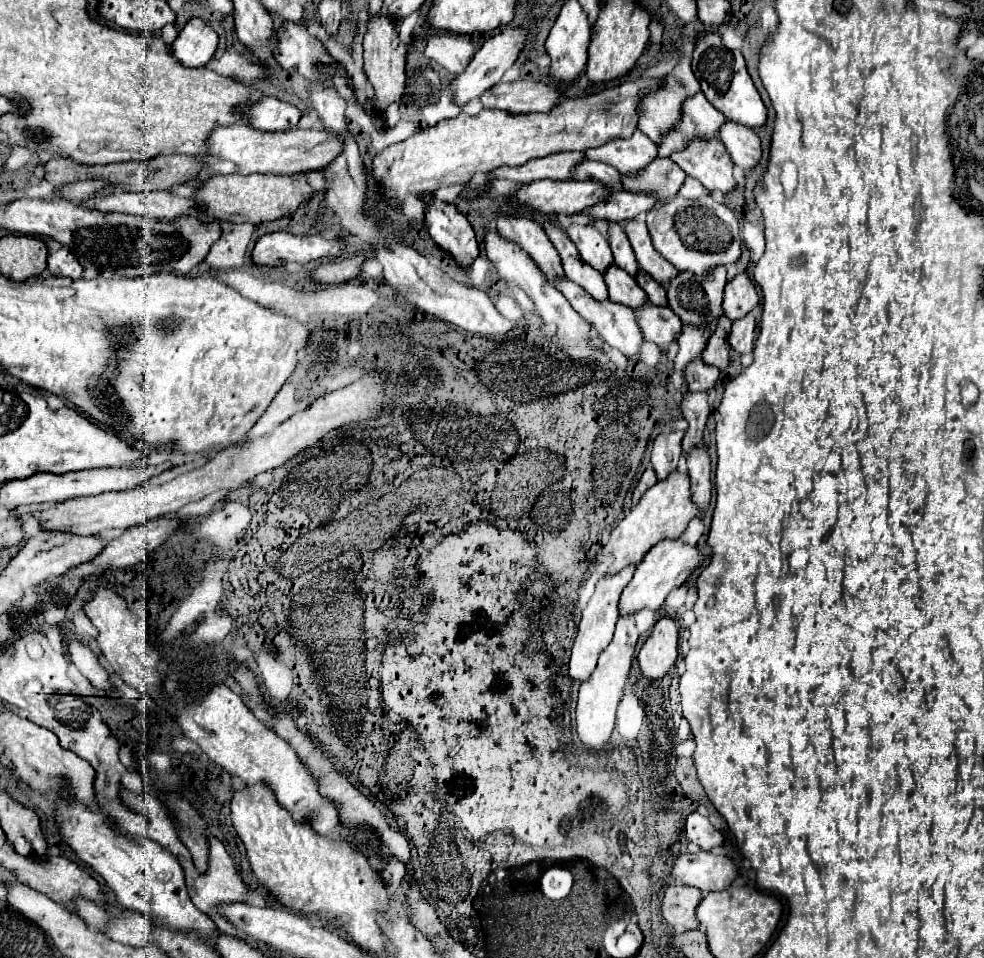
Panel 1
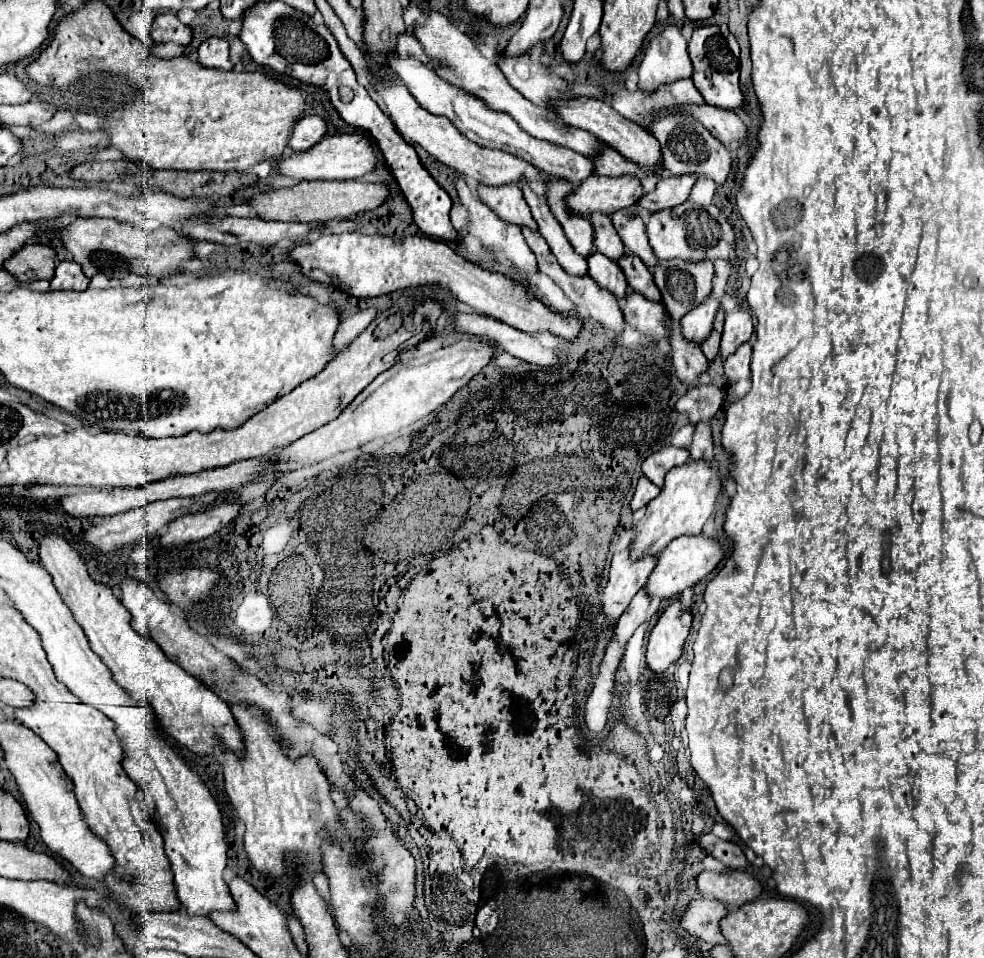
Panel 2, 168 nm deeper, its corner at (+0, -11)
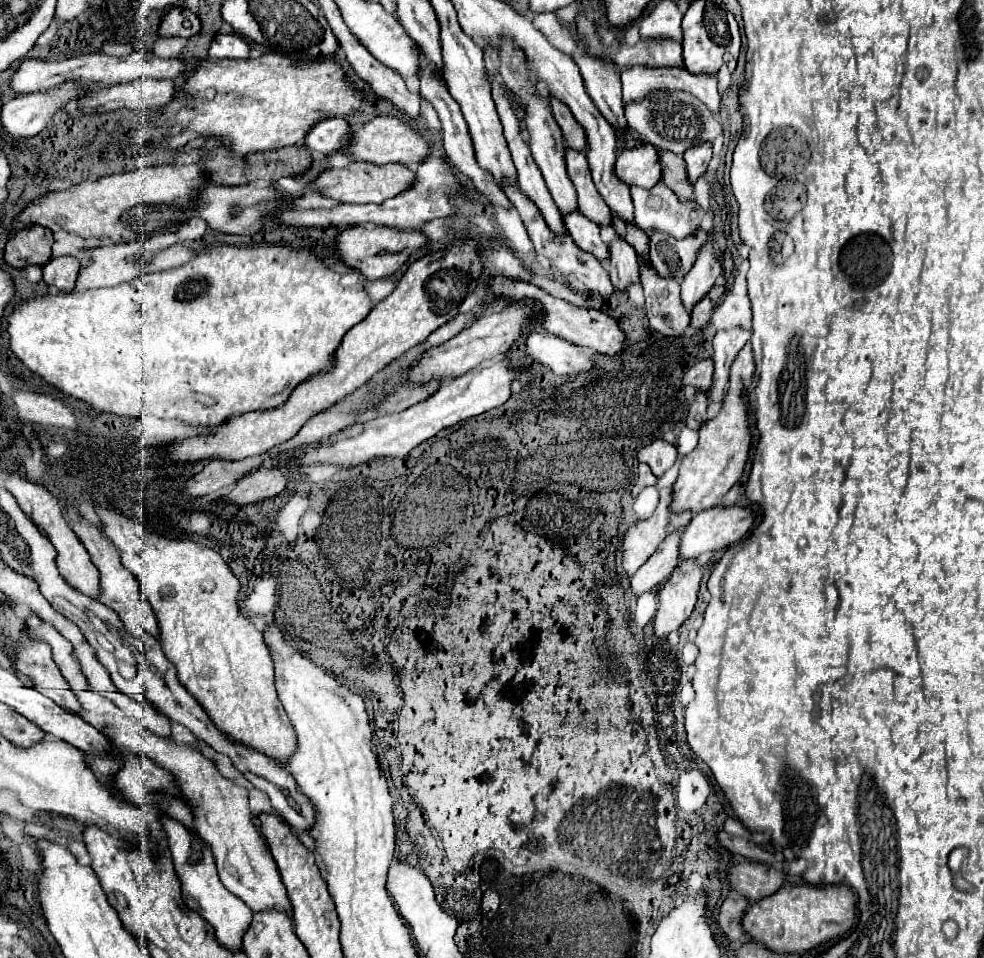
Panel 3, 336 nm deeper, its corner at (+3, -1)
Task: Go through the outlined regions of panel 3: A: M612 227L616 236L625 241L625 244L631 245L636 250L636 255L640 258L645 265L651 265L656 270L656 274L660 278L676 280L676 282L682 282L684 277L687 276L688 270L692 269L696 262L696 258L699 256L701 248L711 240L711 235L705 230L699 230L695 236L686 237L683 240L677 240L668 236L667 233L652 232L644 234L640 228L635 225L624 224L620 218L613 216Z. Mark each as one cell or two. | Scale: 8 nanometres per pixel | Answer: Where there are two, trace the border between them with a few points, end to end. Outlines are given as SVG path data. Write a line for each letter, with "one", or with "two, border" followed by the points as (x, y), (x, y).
A: two, border (650, 235), (648, 237), (650, 264)

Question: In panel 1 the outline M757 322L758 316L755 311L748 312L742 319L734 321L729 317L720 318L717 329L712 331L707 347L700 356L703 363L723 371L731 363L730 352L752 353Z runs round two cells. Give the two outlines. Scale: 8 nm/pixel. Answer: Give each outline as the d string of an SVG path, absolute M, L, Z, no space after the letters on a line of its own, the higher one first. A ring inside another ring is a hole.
M755 311L748 312L742 319L732 321L728 344L737 353L752 353L756 340L758 316Z
M722 317L717 323L717 329L707 341L707 347L703 349L701 359L706 365L714 366L719 371L725 370L731 363L731 345L728 344L728 337L732 328L732 321L729 317Z

